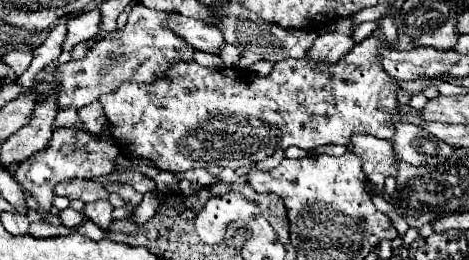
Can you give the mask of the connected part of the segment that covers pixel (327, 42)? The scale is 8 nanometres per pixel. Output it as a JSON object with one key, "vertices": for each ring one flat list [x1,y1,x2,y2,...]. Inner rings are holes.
{"vertices":[[351,17,337,21,335,29,331,33,319,35,315,39,315,43,311,45,311,51,307,51,307,59,317,61,317,63,337,63,347,51,351,51,355,47,355,43,351,41,351,33,353,33,353,23]]}

